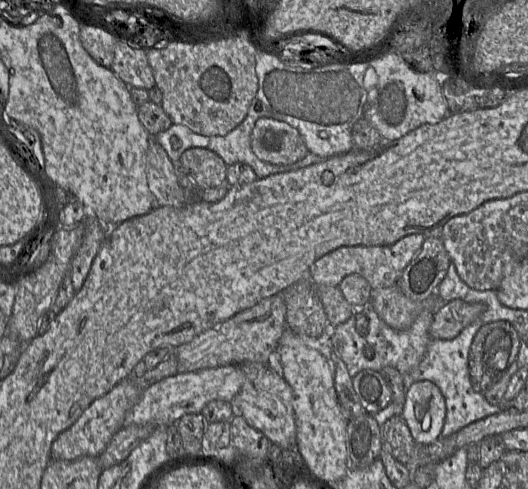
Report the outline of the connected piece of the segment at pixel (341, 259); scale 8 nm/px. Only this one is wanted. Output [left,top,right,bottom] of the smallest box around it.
[310,233,426,289]

